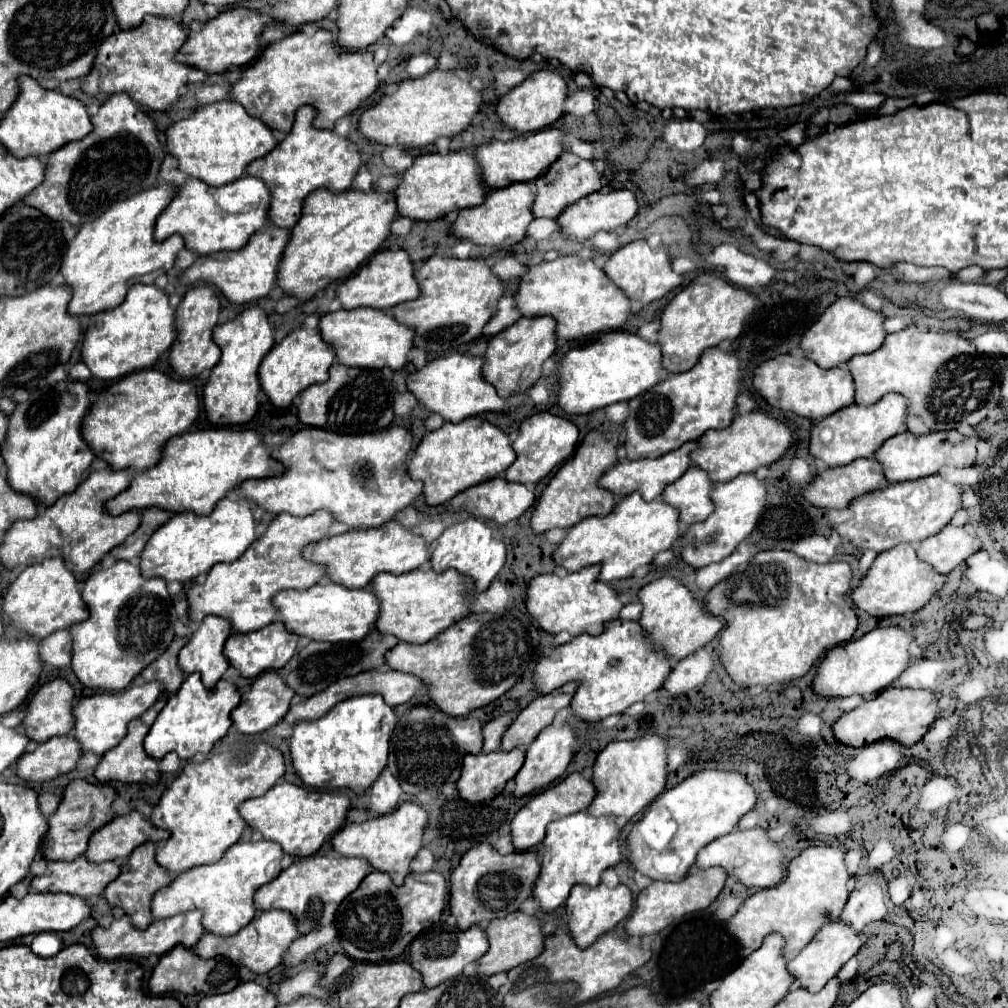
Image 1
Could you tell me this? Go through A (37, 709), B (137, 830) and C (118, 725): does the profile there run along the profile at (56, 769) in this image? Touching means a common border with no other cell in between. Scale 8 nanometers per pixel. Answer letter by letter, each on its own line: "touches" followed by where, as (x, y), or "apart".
A: touches (53, 737)
B: apart
C: touches (77, 743)

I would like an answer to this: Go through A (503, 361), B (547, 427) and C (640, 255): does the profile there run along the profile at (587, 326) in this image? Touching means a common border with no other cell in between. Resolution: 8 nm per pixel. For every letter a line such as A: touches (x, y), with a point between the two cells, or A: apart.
A: touches (548, 315)
B: apart
C: touches (615, 284)

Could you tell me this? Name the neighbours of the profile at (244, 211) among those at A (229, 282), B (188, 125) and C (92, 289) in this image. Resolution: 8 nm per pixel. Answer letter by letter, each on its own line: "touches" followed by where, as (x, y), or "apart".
A: touches (236, 248)
B: touches (216, 186)
C: touches (172, 234)

